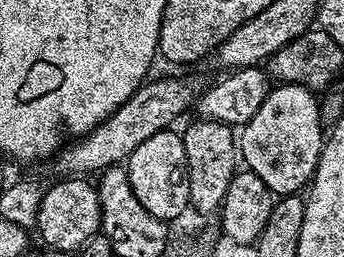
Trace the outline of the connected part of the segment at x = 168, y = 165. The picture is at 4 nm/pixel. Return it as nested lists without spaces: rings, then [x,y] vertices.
[[[167,128],[159,134],[152,135],[151,139],[144,140],[128,157],[127,168],[131,191],[135,191],[139,203],[143,203],[143,207],[147,207],[151,215],[166,223],[173,223],[184,209],[190,208],[185,152],[180,132]]]

